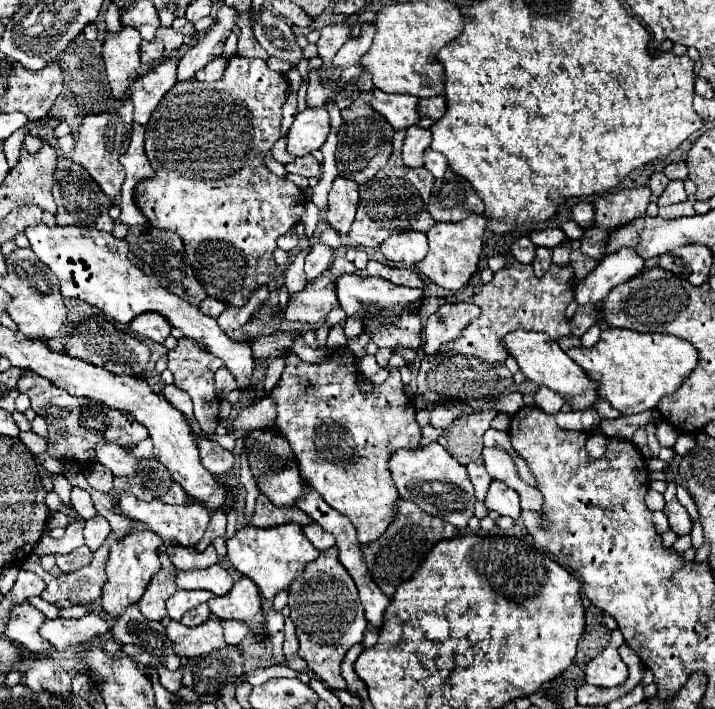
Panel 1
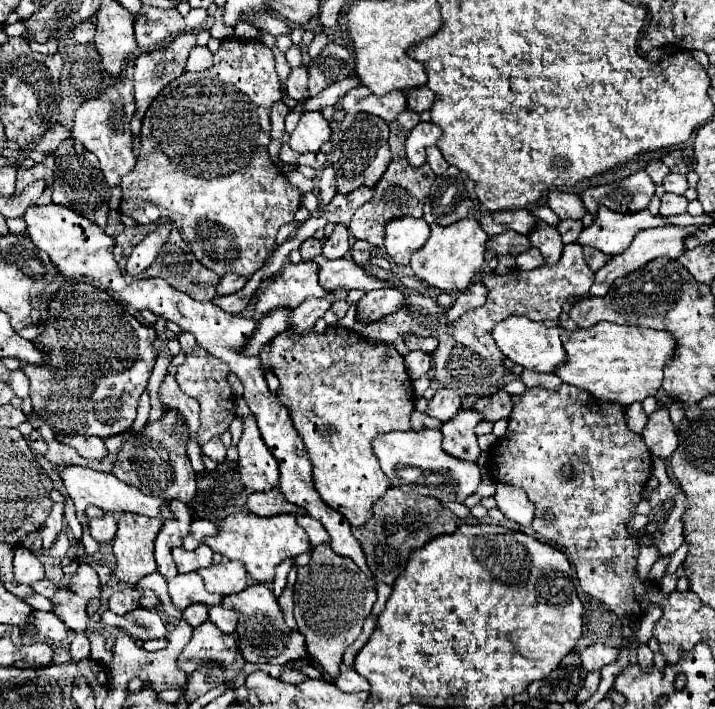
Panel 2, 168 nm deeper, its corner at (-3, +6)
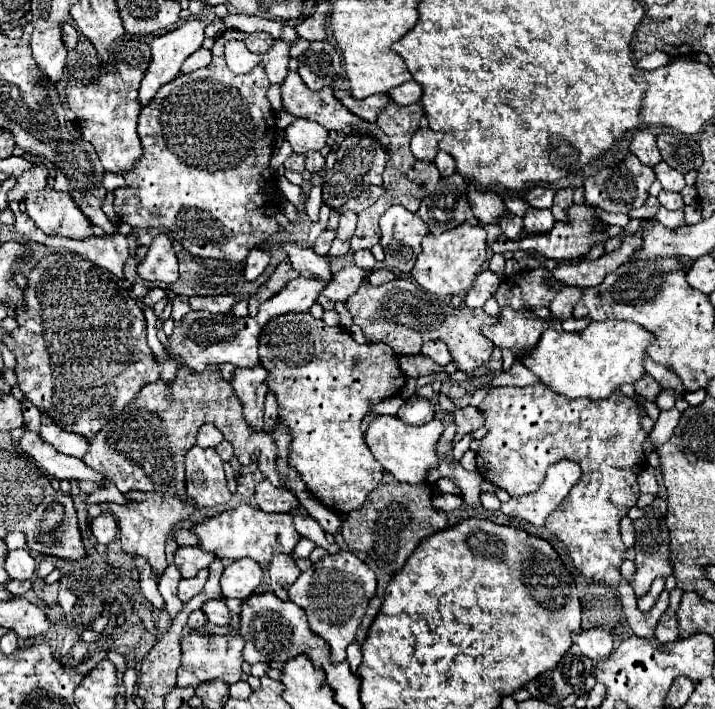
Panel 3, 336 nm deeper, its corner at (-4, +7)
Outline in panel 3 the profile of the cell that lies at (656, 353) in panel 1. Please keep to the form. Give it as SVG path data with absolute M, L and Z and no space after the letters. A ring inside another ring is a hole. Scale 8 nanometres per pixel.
M605 320L591 322L585 330L567 334L547 328L541 334L541 340L529 352L521 352L517 360L527 366L543 386L551 388L557 394L567 398L607 398L621 384L635 384L643 370L643 358L647 356L647 346L653 342L653 336L635 322L629 320Z

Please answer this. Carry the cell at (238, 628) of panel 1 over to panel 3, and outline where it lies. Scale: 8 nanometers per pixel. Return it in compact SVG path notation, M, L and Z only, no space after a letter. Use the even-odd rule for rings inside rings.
M207 600L207 602L201 606L201 610L205 612L205 616L207 616L207 620L209 620L211 624L225 626L225 624L231 622L231 612L229 612L229 608L225 606L223 600Z

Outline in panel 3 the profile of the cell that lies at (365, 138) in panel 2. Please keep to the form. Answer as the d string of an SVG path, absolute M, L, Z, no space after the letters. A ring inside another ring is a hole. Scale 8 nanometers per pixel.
M349 134L343 138L337 150L337 162L333 168L329 168L323 176L323 202L331 208L343 206L347 200L357 198L361 192L365 192L369 186L383 184L381 174L385 170L385 164L389 160L389 154L377 144L375 138L365 134Z

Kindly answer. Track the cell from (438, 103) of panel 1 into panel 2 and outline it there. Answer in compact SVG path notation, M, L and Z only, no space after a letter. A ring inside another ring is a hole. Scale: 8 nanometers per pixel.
M416 87L416 89L410 89L406 91L406 99L408 99L408 109L416 111L416 113L422 113L422 111L428 111L434 101L436 101L436 95L428 89L428 87Z

